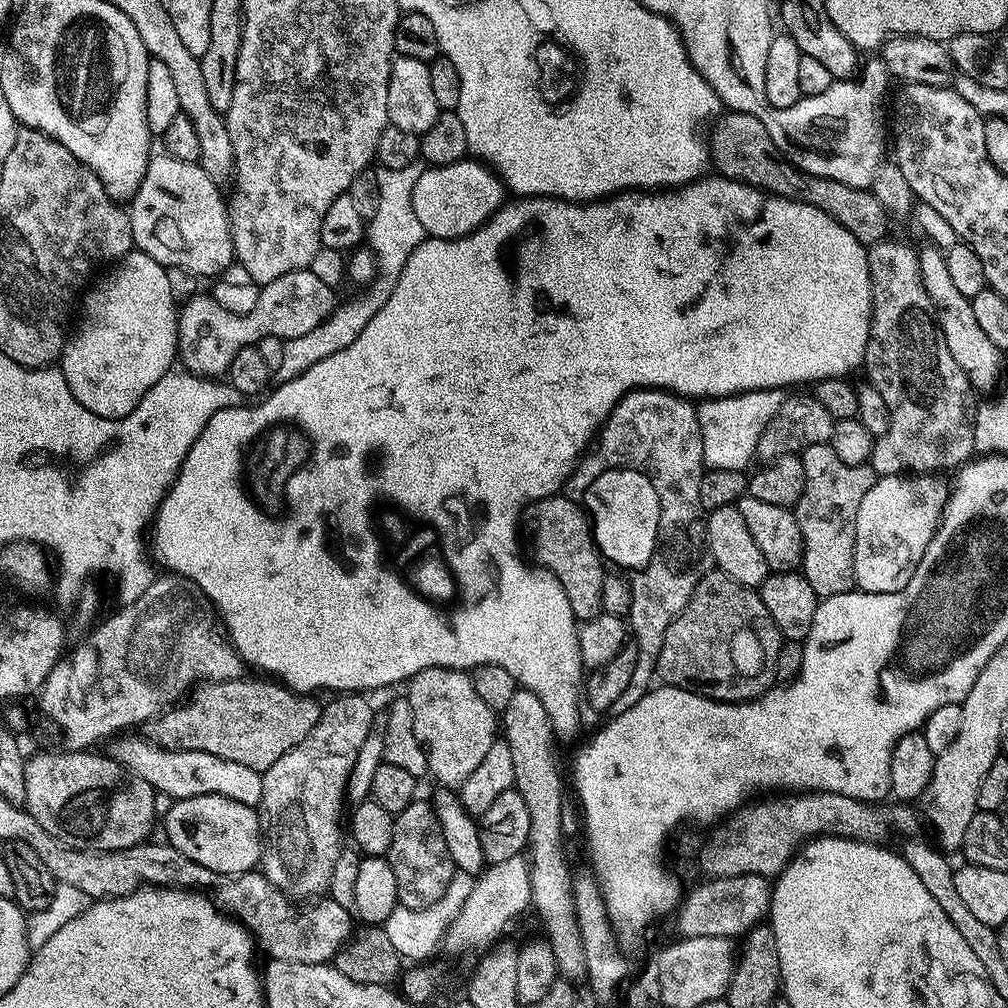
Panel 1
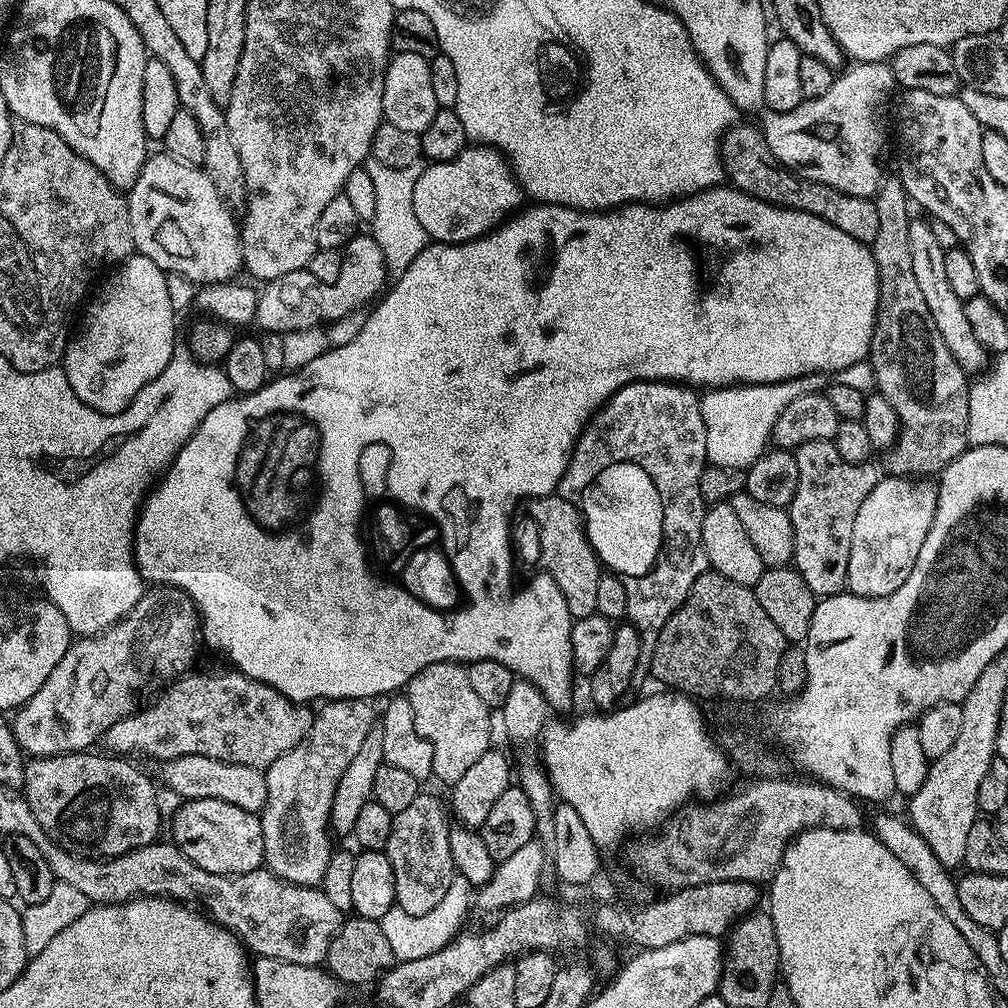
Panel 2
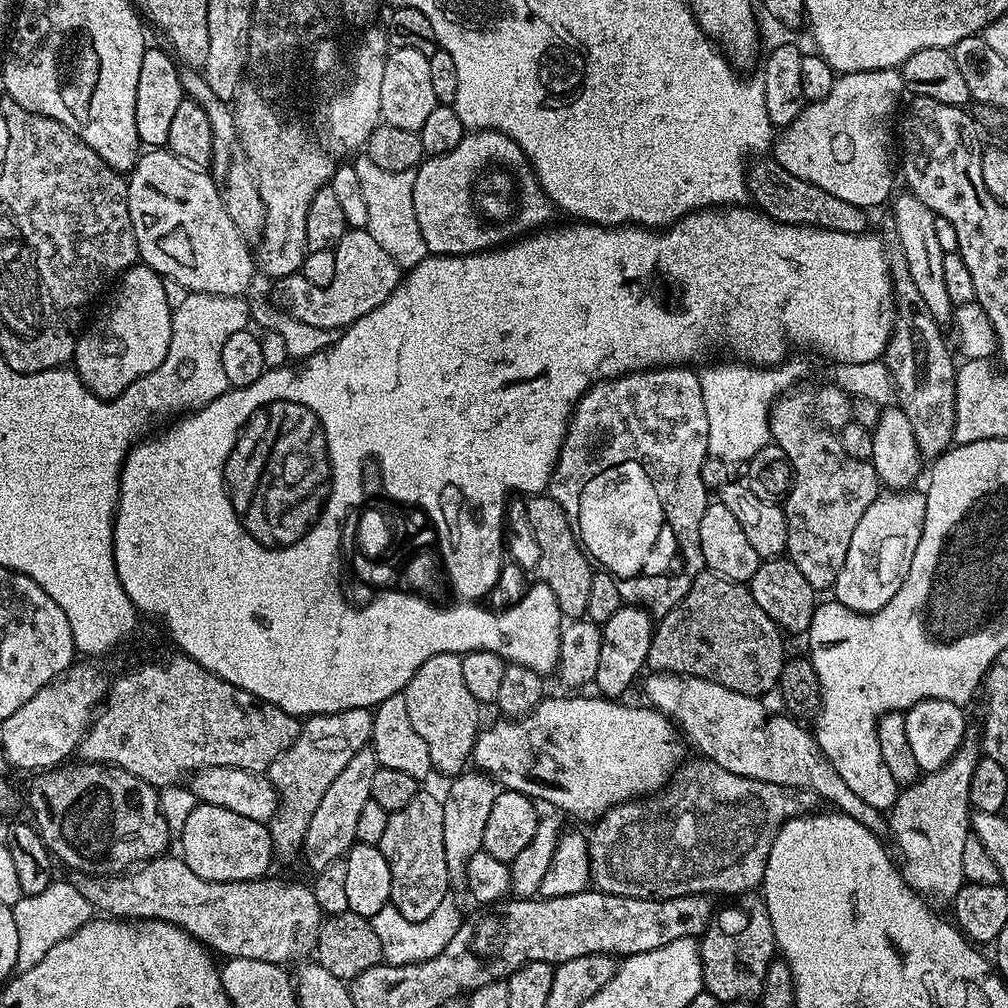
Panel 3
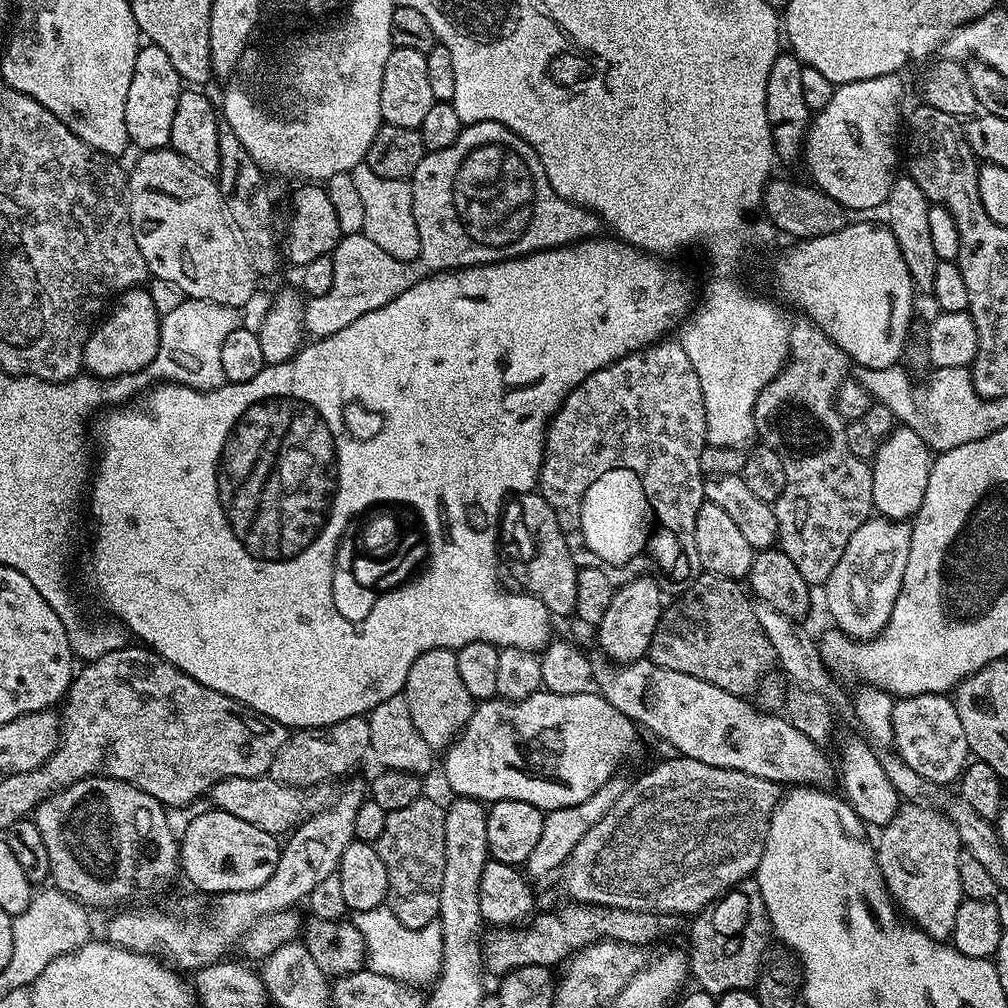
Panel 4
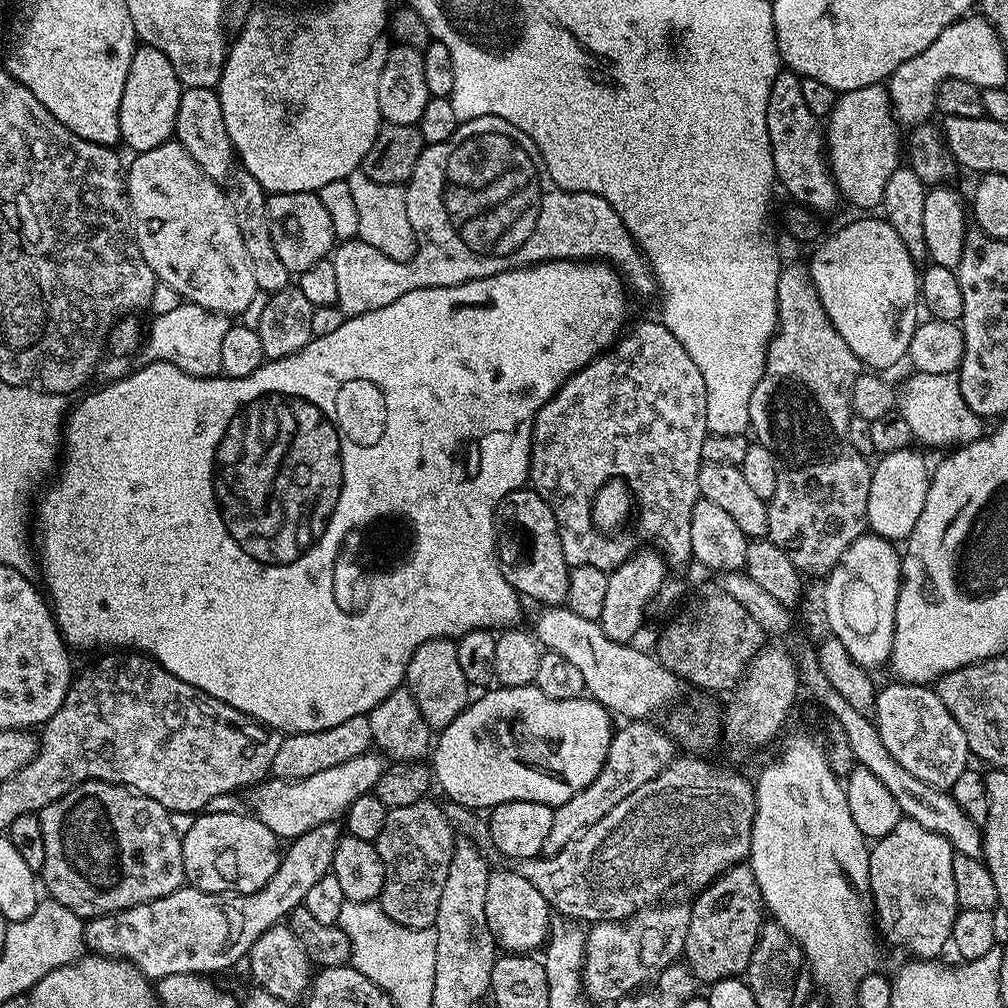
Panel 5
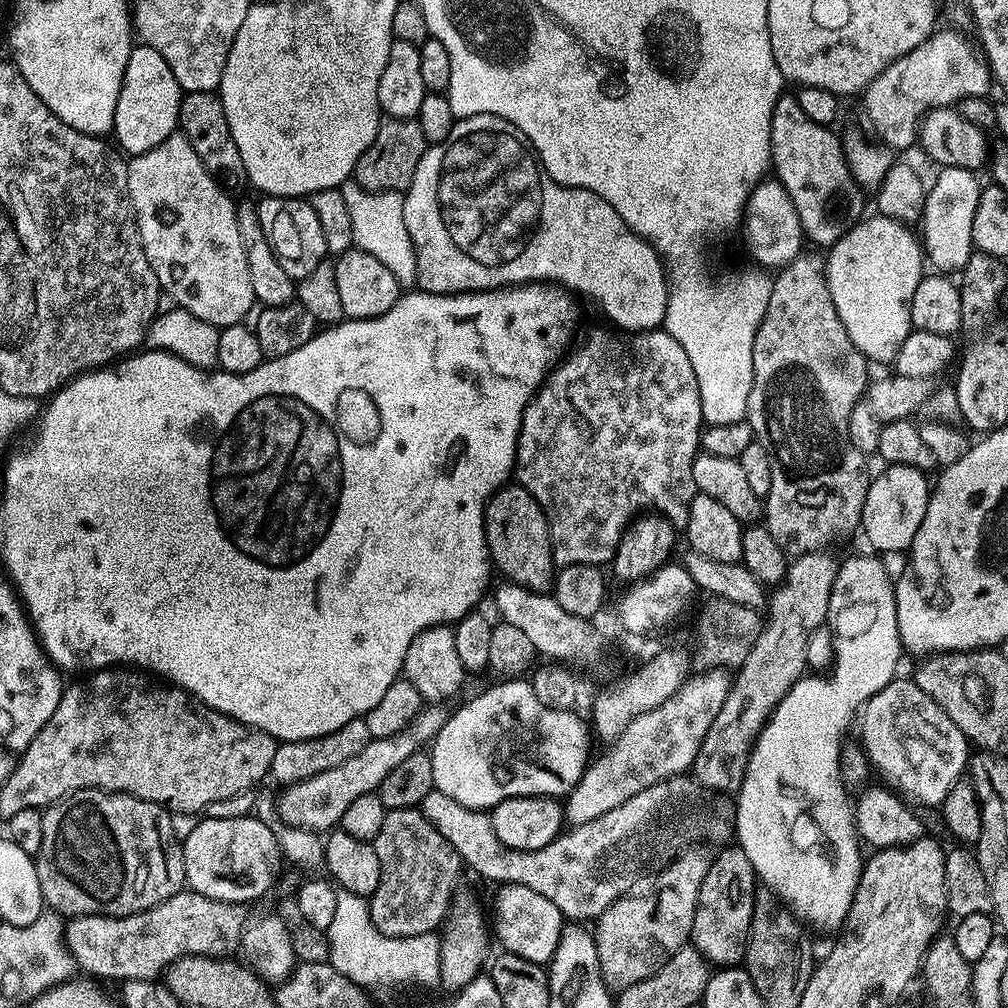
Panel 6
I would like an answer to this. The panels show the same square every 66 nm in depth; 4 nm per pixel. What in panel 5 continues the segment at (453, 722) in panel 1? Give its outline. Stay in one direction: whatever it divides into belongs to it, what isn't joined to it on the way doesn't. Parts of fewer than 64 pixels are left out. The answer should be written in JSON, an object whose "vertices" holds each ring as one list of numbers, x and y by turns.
{"vertices":[[445,638,422,642,408,663,406,686,414,694,418,710,429,729,443,730,447,724,454,722,454,718,458,718,458,714,470,703,470,685,458,662,456,640]]}

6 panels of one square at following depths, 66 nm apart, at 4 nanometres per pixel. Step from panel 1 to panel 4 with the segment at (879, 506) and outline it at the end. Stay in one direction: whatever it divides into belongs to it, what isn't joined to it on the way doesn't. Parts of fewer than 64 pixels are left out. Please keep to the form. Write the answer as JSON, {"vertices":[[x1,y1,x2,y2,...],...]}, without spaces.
{"vertices":[[870,518,854,530,854,538,846,542,838,566,830,570,830,578,822,585,828,612,839,631,865,641,884,630,900,593,902,574,906,574,911,537,912,529,907,523,883,518]]}

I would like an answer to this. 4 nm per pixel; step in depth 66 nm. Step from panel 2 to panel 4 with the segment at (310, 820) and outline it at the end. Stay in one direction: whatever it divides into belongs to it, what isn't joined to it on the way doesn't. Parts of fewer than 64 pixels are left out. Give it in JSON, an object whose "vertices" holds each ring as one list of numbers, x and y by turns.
{"vertices":[[364,716,346,718,325,728,306,728,289,735,278,750,270,775,272,779,290,784,293,788,314,788,327,785,335,776,345,777,348,771,370,752,370,726]]}

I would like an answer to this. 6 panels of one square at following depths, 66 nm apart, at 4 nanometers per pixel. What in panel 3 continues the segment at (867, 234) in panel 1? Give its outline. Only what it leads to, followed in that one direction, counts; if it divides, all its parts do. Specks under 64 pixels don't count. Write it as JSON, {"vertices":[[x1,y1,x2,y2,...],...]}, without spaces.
{"vertices":[[760,158,749,167,748,195,751,203,759,211,780,224,797,224,803,228,821,228,834,230,838,234,859,236,868,224,865,209,854,206,850,202,842,202,842,198,834,198,834,194,826,194,822,186,814,186,805,180,794,178,786,169,777,164,775,159]]}

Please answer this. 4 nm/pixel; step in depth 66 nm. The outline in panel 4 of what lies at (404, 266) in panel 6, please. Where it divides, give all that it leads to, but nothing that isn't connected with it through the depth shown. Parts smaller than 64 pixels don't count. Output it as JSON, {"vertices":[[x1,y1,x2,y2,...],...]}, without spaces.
{"vertices":[[366,163,354,166,351,173,366,212,363,235,368,236,370,242,382,246,382,250,394,258,406,261,415,259,419,254,420,236,411,205,411,183,408,180,380,178]]}

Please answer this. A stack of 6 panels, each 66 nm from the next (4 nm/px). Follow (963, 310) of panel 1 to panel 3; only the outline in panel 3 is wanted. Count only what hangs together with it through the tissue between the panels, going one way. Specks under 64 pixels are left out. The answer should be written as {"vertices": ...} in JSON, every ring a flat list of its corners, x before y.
{"vertices":[[907,190,897,191,891,197,890,209,892,216,890,222,896,228,895,243,899,244,902,254,906,254,906,266,910,266,910,278,914,286,918,286,918,294,922,294,922,308,933,320,948,322,952,319,954,306,950,296,946,294,946,282,943,282,942,258,944,251,938,246,938,230,934,230,936,215,913,192]]}

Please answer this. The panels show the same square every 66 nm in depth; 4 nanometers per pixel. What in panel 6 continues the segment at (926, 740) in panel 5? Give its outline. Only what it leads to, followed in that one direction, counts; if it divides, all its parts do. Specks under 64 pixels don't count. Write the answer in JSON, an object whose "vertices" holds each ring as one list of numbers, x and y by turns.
{"vertices":[[893,678,882,690,871,693,864,708,864,734,876,756,924,804,943,805,957,780,970,764,968,740,950,722,950,714,916,685,915,679]]}

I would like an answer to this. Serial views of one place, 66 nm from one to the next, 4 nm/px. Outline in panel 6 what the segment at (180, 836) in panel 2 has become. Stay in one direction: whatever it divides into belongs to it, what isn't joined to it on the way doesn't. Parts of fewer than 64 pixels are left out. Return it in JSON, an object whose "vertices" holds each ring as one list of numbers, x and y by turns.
{"vertices":[[249,814,244,817,214,817,209,815,206,820,204,818,197,819,196,825,191,830,189,836,183,840,182,847,184,849,184,879,187,887,191,891,197,892,200,895,205,895,206,898,231,900,239,902,249,902,248,900,256,900,259,896,264,896,268,892,268,887,276,880,276,871,282,865,281,847,277,844,277,833,271,828,268,829,266,825,260,820,255,820,255,815]]}

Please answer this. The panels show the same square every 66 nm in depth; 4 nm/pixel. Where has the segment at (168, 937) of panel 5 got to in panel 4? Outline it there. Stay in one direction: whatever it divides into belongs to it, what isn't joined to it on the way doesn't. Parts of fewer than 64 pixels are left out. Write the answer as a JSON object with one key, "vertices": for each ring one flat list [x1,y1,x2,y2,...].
{"vertices":[[358,778,347,779,342,790,320,809,316,814,308,817,297,825,297,828,289,835,288,842,281,847,278,865,274,868,274,874,254,891,221,892,212,895,191,894,186,897,172,912,158,908,146,908,144,910,132,910,116,915,108,924,106,938,109,943,116,944,120,948,134,950,136,953,146,953,162,957,167,963,177,969,199,970,206,965,219,963,225,959,236,944,243,939,250,926,267,913,287,911,296,906,296,902,305,901,311,890,318,886,323,879,335,875,340,866,342,853,346,846,355,839,354,821,358,815,358,809,368,796,367,781]]}

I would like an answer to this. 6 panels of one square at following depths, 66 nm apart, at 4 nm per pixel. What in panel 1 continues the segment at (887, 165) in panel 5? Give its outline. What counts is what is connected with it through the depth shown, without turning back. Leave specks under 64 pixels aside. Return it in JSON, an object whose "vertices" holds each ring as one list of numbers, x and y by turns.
{"vertices":[[876,58,865,68,863,65,862,76,863,72,864,78,860,84,856,84,855,79,837,80,833,83,830,93,832,101,829,102,825,112,800,112,801,110,778,108,767,117,766,123,769,129,774,130,772,132,774,142,780,145,784,157,796,165,801,172,810,176,830,178,851,188,871,189,874,170,878,170,878,166,885,159,886,116,884,120,884,108,880,103,884,100,884,80,886,81,888,71,883,59]]}

